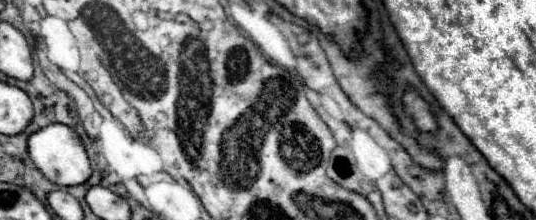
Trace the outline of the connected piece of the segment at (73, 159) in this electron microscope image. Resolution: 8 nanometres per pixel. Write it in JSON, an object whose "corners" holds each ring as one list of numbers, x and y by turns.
{"corners":[[47,125,45,129,33,133,29,137,29,157,37,165,37,169,55,185,81,185,91,177,91,165,87,151,81,143,81,137,67,125]]}

